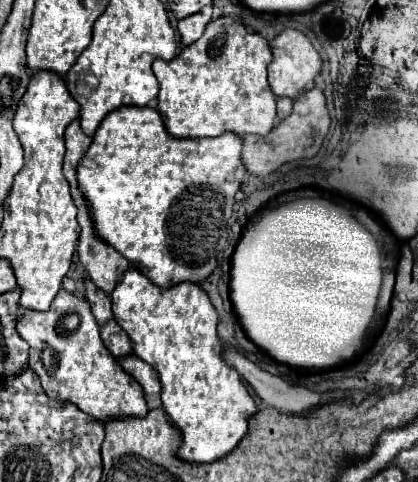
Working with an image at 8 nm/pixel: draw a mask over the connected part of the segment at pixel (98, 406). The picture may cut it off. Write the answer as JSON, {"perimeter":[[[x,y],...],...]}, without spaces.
{"perimeter":[[[60,290],[50,310],[20,310],[16,330],[30,344],[28,364],[38,374],[42,388],[50,398],[72,402],[102,424],[110,418],[140,418],[148,414],[142,386],[118,366],[120,362],[112,354],[108,354],[100,338],[100,326],[96,318],[92,318],[84,298]]]}

